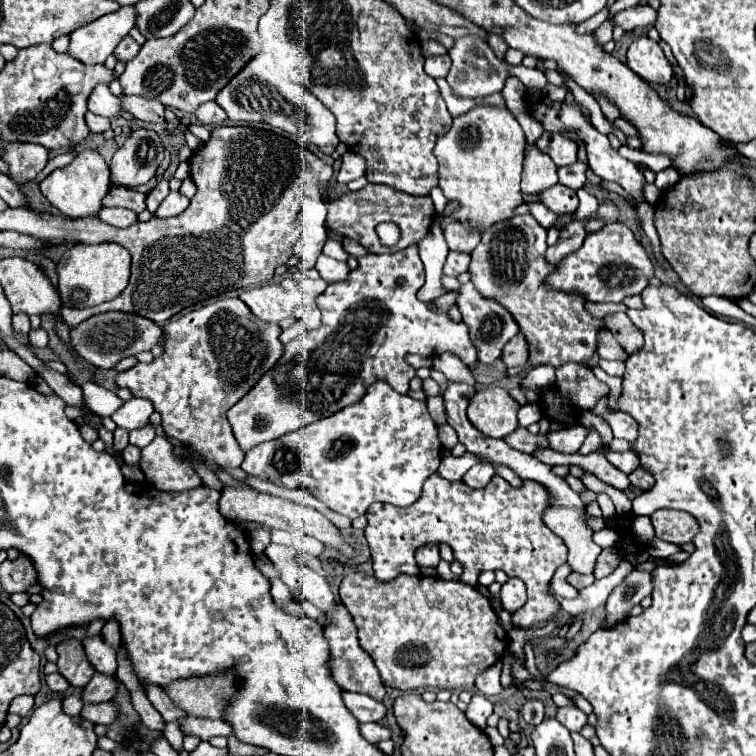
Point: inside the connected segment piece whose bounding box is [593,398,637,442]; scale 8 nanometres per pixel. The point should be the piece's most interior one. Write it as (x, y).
(622, 428)

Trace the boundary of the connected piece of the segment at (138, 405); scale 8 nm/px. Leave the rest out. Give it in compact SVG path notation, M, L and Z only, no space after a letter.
M131 398L131 400L123 402L123 406L113 412L111 420L117 426L125 428L125 430L135 430L135 428L147 426L151 414L153 414L153 406L151 404L145 404L145 400Z

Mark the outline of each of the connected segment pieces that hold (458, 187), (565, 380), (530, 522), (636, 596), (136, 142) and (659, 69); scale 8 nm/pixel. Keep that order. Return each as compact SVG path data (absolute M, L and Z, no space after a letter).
M475 108L467 116L459 116L453 120L453 126L443 138L437 140L437 146L433 150L437 162L439 162L439 188L443 190L447 200L459 202L459 206L447 214L447 222L461 222L467 226L467 230L487 230L497 222L511 220L515 214L515 208L521 206L523 194L519 188L521 182L521 170L523 170L523 152L525 150L525 134L515 120L515 116L507 108Z
M563 364L557 368L557 382L555 388L569 396L571 406L581 412L581 410L591 410L595 408L597 400L607 396L609 386L599 382L589 368L583 368L581 364Z
M431 476L423 484L423 492L419 500L407 508L395 508L393 504L371 504L367 510L367 528L365 538L371 546L371 558L373 558L373 578L381 584L395 580L401 574L407 576L419 575L420 567L415 562L415 550L425 544L449 544L455 560L461 562L463 574L461 582L477 586L477 578L483 570L503 570L507 576L515 576L525 582L529 600L527 604L513 614L513 628L529 628L535 622L551 620L555 618L555 612L559 610L559 602L547 594L547 586L555 574L555 570L567 562L567 546L559 536L555 536L541 520L543 510L547 508L547 494L543 492L541 484L525 480L521 488L513 488L509 482L505 482L501 476L493 476L493 480L481 488L473 490L463 480L461 482L449 482L441 476Z
M633 568L625 580L611 592L605 608L607 608L607 628L611 628L615 622L625 620L629 616L629 610L639 604L645 596L651 596L653 592L653 572Z
M133 130L109 162L111 188L137 188L147 184L163 162L161 138L151 130Z
M647 36L635 38L627 50L627 66L649 84L669 84L673 68L661 46Z

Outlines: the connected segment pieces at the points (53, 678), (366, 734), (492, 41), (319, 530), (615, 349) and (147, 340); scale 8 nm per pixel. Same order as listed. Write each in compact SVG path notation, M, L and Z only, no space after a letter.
M59 672L45 676L45 682L47 682L47 686L49 686L53 692L65 692L65 690L69 688L67 680L65 680L65 678L63 678Z
M375 722L373 724L361 724L359 732L371 744L375 744L379 740L385 740L385 738L391 738L391 730L385 728L385 726L381 726L381 724L375 724Z
M489 33L488 44L491 49L495 52L498 58L501 58L501 60L505 60L504 55L508 49L508 46L500 36L495 35L493 33Z
M225 484L223 492L221 492L219 506L221 506L223 516L227 520L235 522L235 524L257 522L257 524L263 524L263 526L269 526L269 528L279 528L279 530L289 530L289 532L299 530L307 536L317 538L325 546L331 546L331 548L339 550L345 558L355 558L357 556L355 548L341 538L339 528L333 522L329 522L321 512L317 512L309 506L303 506L303 504L297 504L297 502L291 502L291 500L283 500L283 498L277 498L277 496L271 496L271 494L263 494L263 492L257 492L249 486L231 486L231 484Z
M603 332L603 336L599 338L599 358L605 360L621 360L625 362L629 358L629 354L619 346L619 342L611 336L611 332Z
M103 312L71 328L71 346L79 356L83 356L83 360L91 362L93 366L113 368L119 360L127 356L135 356L143 350L151 350L153 344L159 340L159 336L161 336L161 328L143 316L135 316L127 312Z

